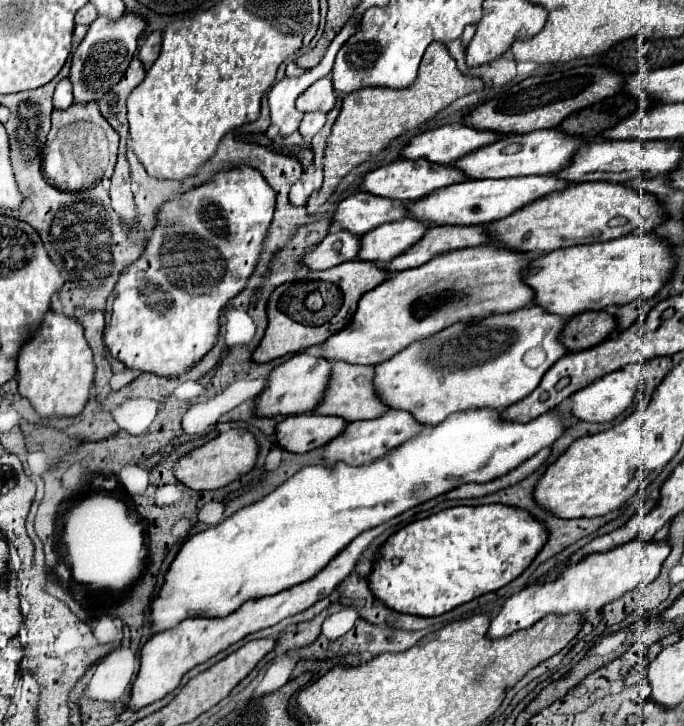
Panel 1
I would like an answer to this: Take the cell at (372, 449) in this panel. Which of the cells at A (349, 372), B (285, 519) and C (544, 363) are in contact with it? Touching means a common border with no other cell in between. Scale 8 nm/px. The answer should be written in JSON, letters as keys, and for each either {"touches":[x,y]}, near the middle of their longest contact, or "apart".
{"A":{"touches":[368,419]},"B":{"touches":[373,460]},"C":{"touches":[410,414]}}

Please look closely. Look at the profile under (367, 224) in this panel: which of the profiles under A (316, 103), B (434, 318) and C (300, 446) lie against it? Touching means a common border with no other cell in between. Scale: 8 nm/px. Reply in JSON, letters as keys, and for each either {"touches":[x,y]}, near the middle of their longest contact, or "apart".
{"A":"apart","B":"apart","C":"apart"}

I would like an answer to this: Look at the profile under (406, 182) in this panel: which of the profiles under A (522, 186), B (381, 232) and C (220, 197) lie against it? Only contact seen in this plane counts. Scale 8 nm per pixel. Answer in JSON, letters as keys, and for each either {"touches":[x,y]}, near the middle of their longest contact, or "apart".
{"A":{"touches":[435,191]},"B":"apart","C":"apart"}

